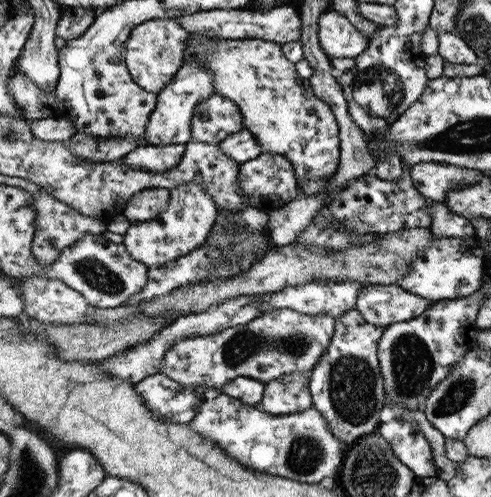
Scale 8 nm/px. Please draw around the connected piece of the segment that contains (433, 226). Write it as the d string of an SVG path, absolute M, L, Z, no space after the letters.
M430 200L430 231L434 237L472 238L474 225L472 221L460 214L453 214L444 203Z

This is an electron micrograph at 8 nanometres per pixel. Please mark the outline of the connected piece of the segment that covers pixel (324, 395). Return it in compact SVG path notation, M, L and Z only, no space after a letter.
M357 309L350 310L335 320L335 336L329 350L318 360L310 374L311 397L315 410L327 420L331 432L344 445L352 447L360 438L372 434L380 424L380 410L384 408L384 382L376 358L376 350L381 340L382 326L374 326L364 321Z

